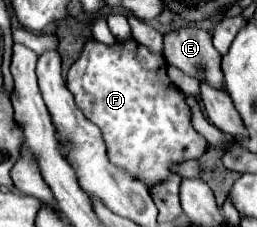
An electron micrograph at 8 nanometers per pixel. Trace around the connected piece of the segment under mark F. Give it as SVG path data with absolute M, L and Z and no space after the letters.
M89 38L79 58L69 68L67 88L73 94L75 104L83 112L83 116L99 126L107 144L109 162L117 168L123 168L133 178L143 180L149 188L167 180L173 174L171 168L175 164L201 158L209 146L207 140L193 128L191 108L185 102L185 94L167 76L167 62L163 54L151 52L145 44L139 44L137 40L117 40L115 44L107 46Z

